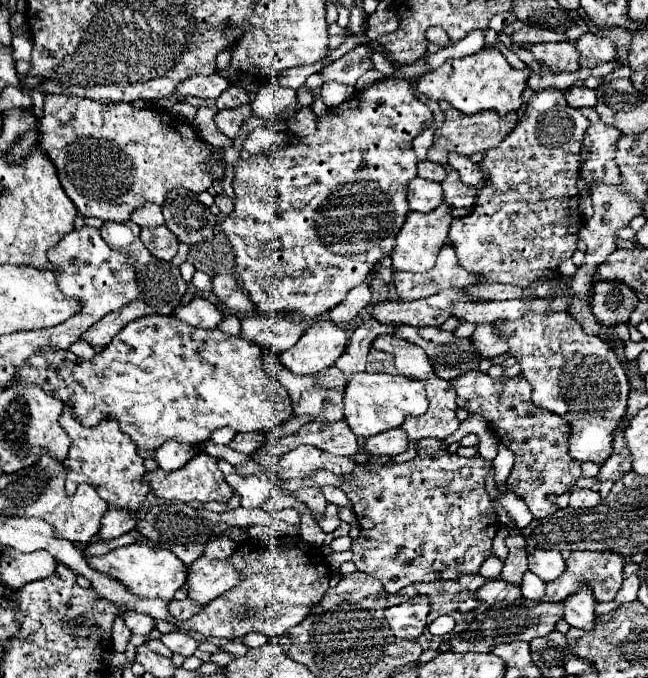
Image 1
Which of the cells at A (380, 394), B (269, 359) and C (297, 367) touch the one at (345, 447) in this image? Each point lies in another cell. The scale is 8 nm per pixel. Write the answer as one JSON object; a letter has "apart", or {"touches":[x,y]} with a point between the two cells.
{"A":{"touches":[350,428]},"B":{"touches":[329,422]},"C":"apart"}

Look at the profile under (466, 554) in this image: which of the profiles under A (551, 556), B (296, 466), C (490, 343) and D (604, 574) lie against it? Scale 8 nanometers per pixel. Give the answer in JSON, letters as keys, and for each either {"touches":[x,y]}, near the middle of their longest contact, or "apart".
{"A":"apart","B":{"touches":[351,472]},"C":"apart","D":"apart"}

